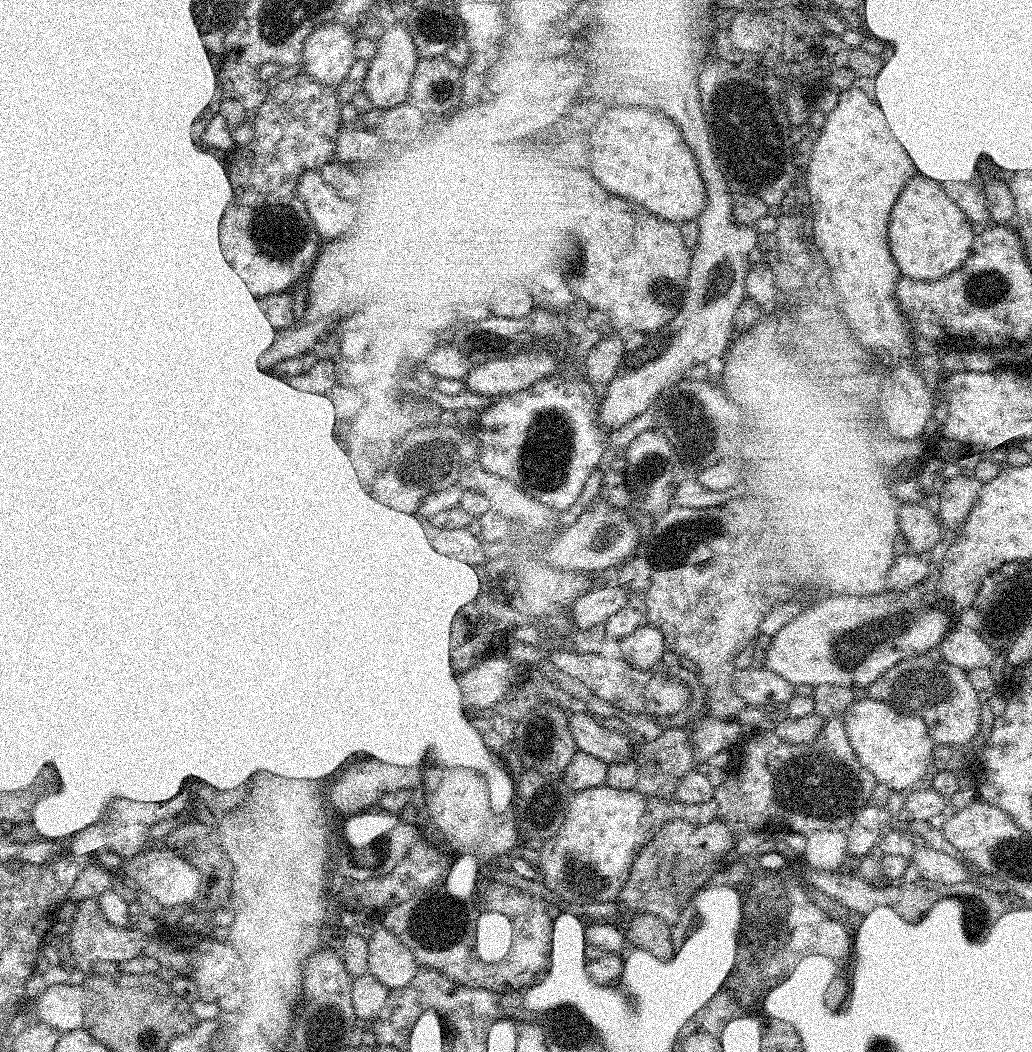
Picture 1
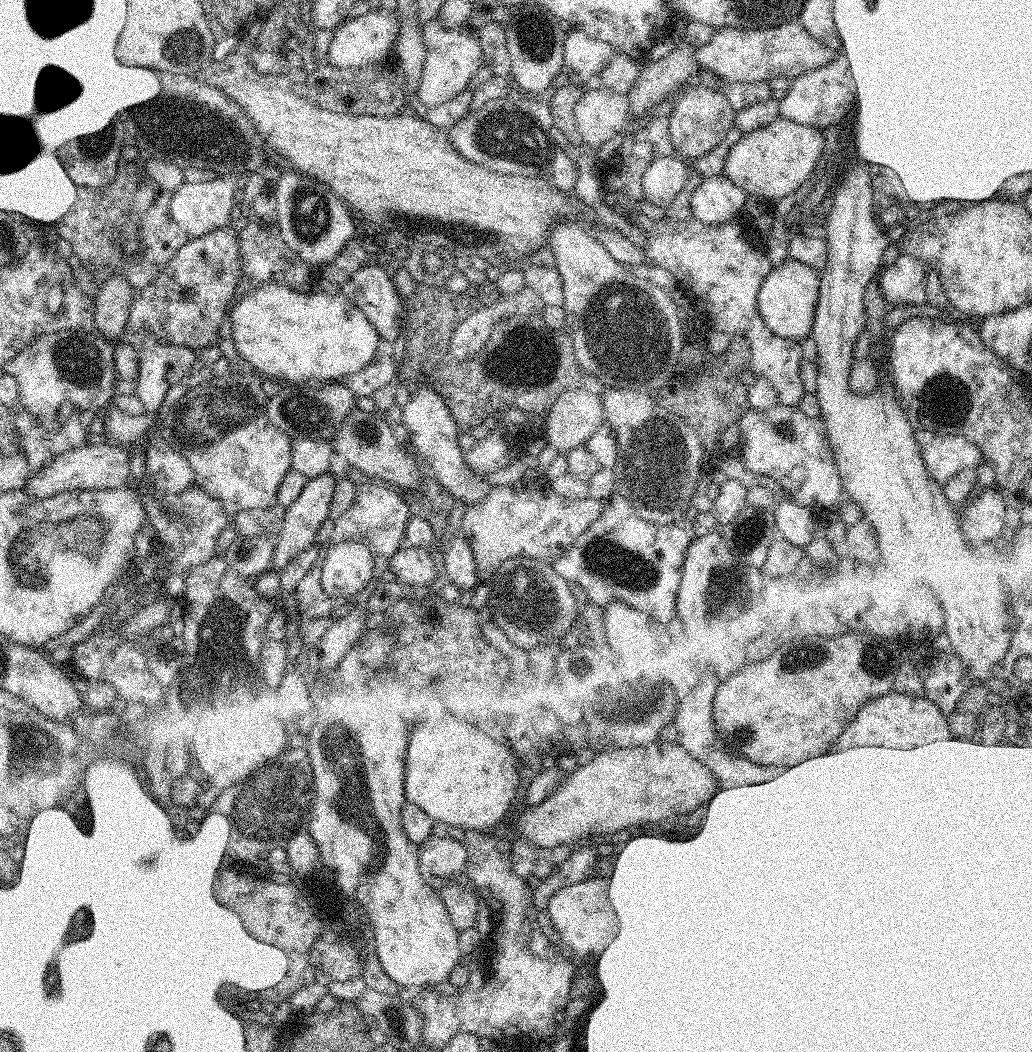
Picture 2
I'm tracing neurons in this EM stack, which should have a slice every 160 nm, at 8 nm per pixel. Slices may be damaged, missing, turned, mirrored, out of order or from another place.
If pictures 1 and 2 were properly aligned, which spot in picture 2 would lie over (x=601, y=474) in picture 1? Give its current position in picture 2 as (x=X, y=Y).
(x=579, y=605)

